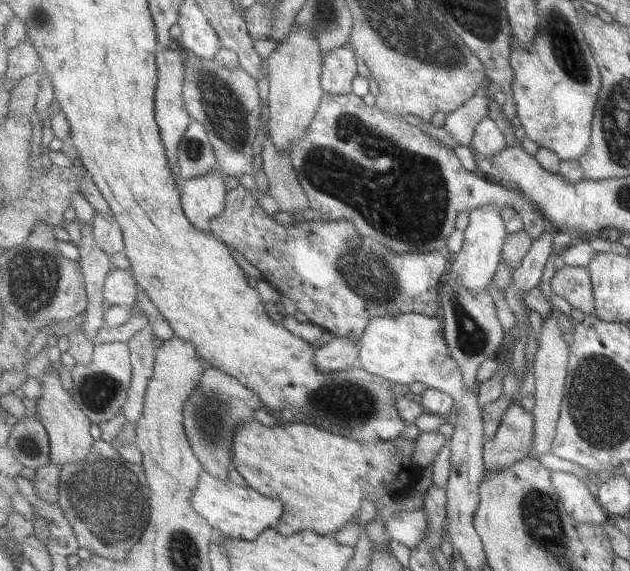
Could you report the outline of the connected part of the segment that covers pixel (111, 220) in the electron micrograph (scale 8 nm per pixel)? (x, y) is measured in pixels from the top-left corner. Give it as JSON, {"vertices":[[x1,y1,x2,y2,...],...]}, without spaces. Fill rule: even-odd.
{"vertices":[[94,213,91,220,99,246,109,255,122,254,125,250,124,232,116,218]]}

